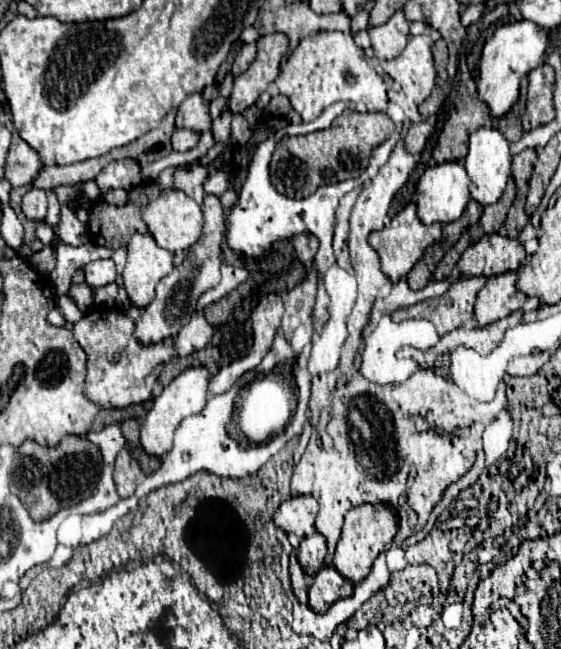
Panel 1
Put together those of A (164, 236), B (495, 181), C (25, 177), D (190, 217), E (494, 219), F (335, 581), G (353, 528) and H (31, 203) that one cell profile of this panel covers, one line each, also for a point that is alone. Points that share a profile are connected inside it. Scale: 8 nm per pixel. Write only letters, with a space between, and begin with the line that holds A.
A D
B
C
E
F
G
H

